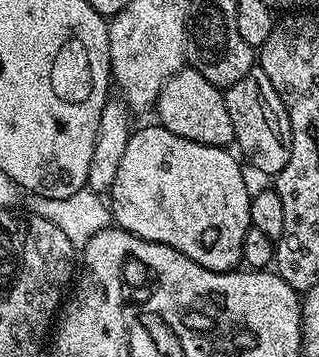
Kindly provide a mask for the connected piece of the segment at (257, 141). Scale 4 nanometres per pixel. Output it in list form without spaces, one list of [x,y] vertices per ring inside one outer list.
[[[254,66],[229,86],[224,92],[224,101],[226,110],[230,110],[230,122],[234,122],[234,144],[240,147],[239,155],[245,161],[248,159],[258,171],[265,172],[268,178],[275,177],[284,169],[286,162],[290,162],[292,131],[288,107],[282,102],[278,90],[270,86],[270,78],[266,78],[259,66]]]

